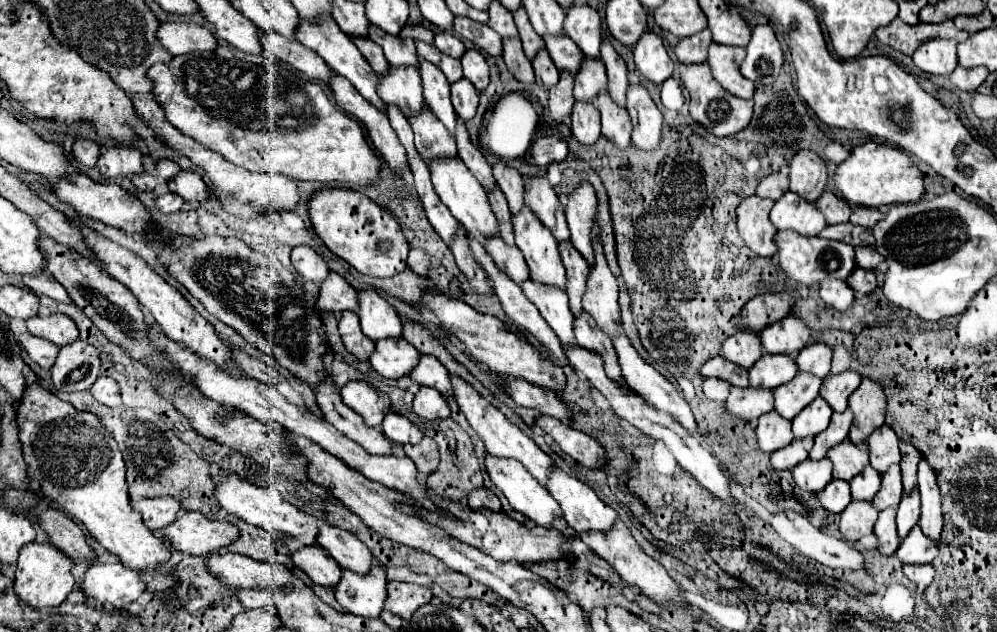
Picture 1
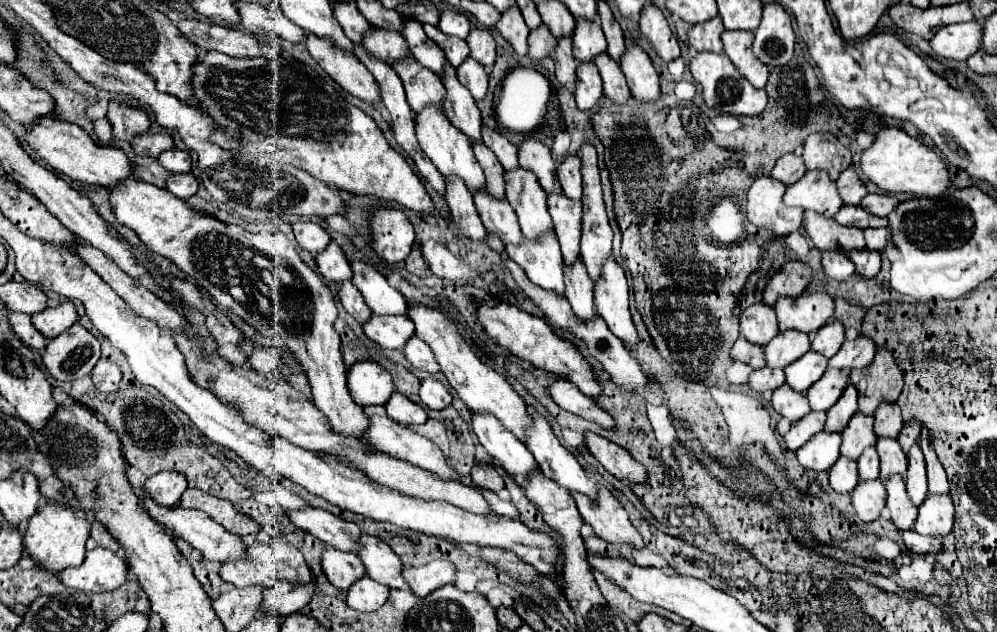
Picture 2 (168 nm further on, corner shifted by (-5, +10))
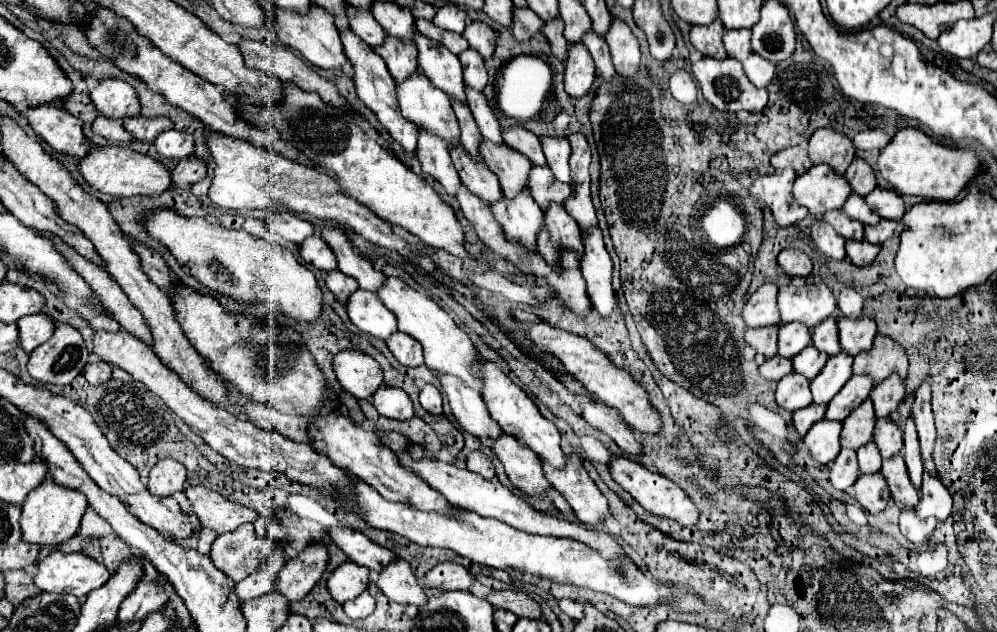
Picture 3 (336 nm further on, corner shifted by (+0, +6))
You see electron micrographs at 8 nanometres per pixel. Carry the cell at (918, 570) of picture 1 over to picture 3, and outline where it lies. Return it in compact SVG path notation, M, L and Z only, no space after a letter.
M902 509L900 511L900 531L902 535L906 535L914 545L920 545L922 541L926 541L932 531L936 527L936 519L934 517L918 517L918 513L914 509Z

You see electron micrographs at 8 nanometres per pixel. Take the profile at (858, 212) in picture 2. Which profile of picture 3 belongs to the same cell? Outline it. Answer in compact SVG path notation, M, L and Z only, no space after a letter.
M852 193L848 197L848 201L844 203L844 211L848 211L848 215L852 215L854 219L860 219L860 223L864 225L876 225L880 221L880 215L876 215L876 211L872 211L864 197L858 193Z

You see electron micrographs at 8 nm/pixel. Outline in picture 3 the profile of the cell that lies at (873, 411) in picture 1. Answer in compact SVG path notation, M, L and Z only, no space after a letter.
M876 335L872 349L862 351L854 357L854 373L868 373L874 377L874 385L884 381L888 375L908 373L908 357L906 351L892 341L890 337Z

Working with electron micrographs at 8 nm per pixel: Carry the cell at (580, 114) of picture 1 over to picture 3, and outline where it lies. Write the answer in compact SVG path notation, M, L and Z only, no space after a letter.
M572 43L566 55L566 69L564 69L564 85L566 93L574 99L584 97L594 81L594 59L584 43Z

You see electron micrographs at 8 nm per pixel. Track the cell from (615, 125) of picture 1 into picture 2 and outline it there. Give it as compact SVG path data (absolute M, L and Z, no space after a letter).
M597 55L597 59L593 59L593 63L597 65L599 75L603 79L605 97L609 101L613 101L615 105L627 103L631 93L625 83L625 77L621 75L621 67L617 63L613 63L613 59L609 59L609 55Z

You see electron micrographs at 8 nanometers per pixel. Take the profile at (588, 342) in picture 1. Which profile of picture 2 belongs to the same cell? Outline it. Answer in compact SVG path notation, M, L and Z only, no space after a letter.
M577 261L577 267L569 271L565 267L565 287L567 287L567 301L573 307L573 313L581 321L591 321L597 317L595 301L593 301L593 283L589 283L589 275L585 275L585 267Z

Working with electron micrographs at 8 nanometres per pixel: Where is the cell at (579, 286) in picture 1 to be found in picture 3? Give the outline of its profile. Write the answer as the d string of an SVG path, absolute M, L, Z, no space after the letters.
M538 165L532 167L532 171L530 171L530 175L528 175L528 185L530 185L532 197L536 199L536 203L538 203L542 209L544 209L550 201L562 205L564 199L568 199L568 195L572 193L570 183L558 181L546 165L544 165L544 167L538 167Z

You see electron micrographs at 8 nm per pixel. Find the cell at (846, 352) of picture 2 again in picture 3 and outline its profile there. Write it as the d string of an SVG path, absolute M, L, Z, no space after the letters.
M842 315L838 317L838 329L842 349L854 357L860 351L868 351L868 347L872 347L876 335L876 321L866 315L858 319L848 319Z

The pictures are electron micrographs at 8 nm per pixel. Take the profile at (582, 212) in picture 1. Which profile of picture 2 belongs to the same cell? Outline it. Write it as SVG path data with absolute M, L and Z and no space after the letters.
M577 155L567 157L559 167L557 167L557 177L559 183L563 187L563 193L573 199L573 201L581 201L583 197L583 177L581 177L581 159Z

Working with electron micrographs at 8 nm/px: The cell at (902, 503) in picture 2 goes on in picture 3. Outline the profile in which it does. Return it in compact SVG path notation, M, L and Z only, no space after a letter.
M900 453L882 461L882 473L888 481L892 499L898 501L898 505L902 505L902 507L916 507L918 505L918 499L920 499L918 489L912 485Z

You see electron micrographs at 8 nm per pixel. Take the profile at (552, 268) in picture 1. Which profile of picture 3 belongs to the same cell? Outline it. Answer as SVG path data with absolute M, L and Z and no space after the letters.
M480 139L480 155L498 175L504 195L512 197L528 183L528 171L532 169L530 159L514 151L506 143L492 143L488 139Z

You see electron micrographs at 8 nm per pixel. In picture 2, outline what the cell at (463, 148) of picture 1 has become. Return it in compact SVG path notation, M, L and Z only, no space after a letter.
M445 65L445 113L447 119L463 133L471 143L483 143L481 139L481 111L469 91L457 81L455 69Z

